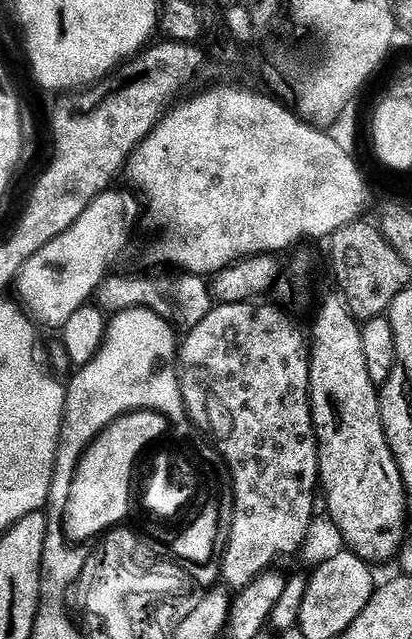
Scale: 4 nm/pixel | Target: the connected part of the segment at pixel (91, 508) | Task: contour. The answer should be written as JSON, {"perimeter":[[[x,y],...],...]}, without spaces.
{"perimeter":[[[140,413],[140,417],[128,417],[128,421],[112,425],[112,429],[96,441],[92,453],[84,457],[80,477],[76,477],[76,489],[72,489],[72,505],[68,505],[68,533],[72,533],[72,537],[101,533],[104,525],[116,521],[116,517],[124,513],[124,493],[128,493],[128,469],[132,469],[132,457],[136,457],[136,453],[140,453],[140,445],[144,445],[144,441],[152,441],[160,429],[164,429],[164,421],[160,421],[160,417]]]}

